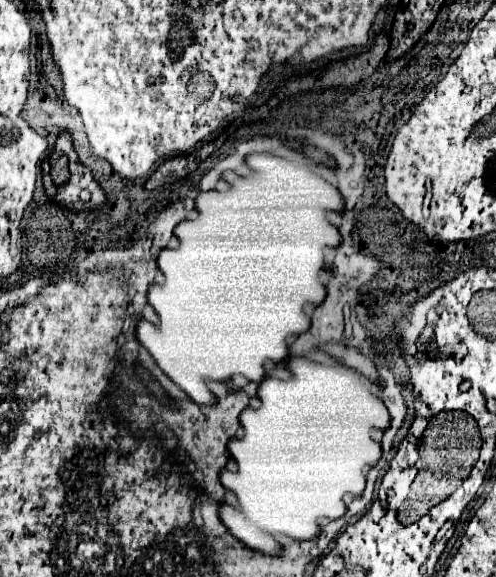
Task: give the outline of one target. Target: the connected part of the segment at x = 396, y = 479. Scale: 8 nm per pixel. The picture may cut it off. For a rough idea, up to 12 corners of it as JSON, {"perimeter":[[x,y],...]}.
{"perimeter":[[406,437],[382,479],[378,500],[387,490],[403,498],[418,470],[419,445]]}

